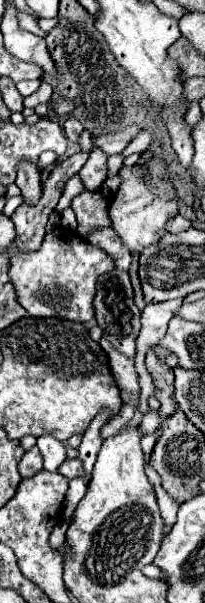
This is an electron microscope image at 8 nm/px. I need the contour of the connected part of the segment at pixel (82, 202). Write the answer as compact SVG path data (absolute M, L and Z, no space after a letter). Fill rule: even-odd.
M82 192L72 200L72 210L78 220L76 232L86 240L94 230L108 228L110 216L108 216L108 198L100 192Z

